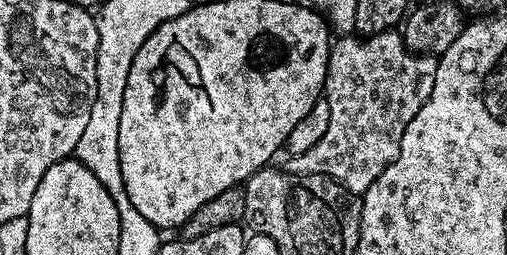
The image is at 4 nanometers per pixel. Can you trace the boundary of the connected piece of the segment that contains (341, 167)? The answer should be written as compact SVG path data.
M398 30L378 32L374 36L361 36L358 34L339 35L330 45L330 61L326 71L324 99L330 107L328 130L324 133L324 138L320 138L320 142L316 142L316 146L312 146L312 150L308 150L299 156L289 157L289 171L298 172L301 176L307 176L313 172L318 176L329 176L331 180L341 182L352 193L361 194L366 192L368 186L372 186L372 182L376 182L376 178L380 178L380 174L384 174L386 167L400 154L400 138L404 138L404 130L408 130L408 122L412 122L412 118L416 118L416 114L420 114L420 106L424 106L424 102L428 102L428 94L432 94L432 82L436 82L437 65L438 61L435 57L419 56L418 53L407 50L406 44L402 40L401 31Z

